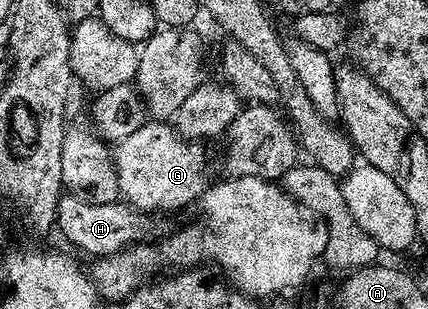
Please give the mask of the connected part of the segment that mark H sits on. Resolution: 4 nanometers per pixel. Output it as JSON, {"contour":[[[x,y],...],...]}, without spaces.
{"contour":[[[63,193],[58,199],[56,230],[59,230],[72,245],[86,254],[94,254],[95,259],[105,258],[137,244],[150,244],[157,234],[169,236],[174,233],[176,223],[173,217],[159,216],[154,212],[135,210],[125,201],[117,200],[106,204],[92,204],[88,200],[77,199],[70,193]]]}

